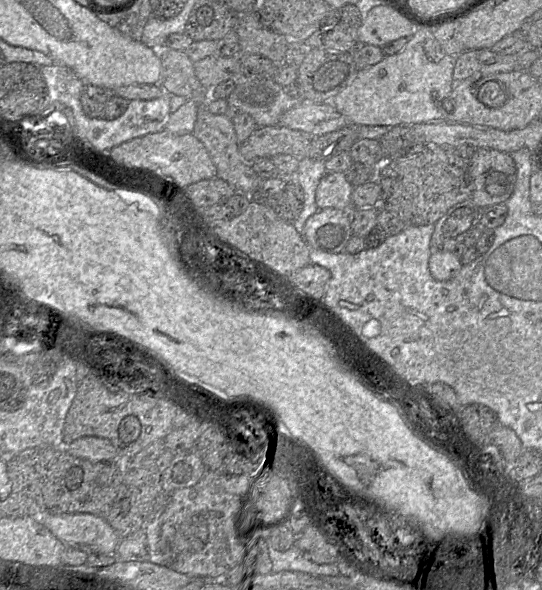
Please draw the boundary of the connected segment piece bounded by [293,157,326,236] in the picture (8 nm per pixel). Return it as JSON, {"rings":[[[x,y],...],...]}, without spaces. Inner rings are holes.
{"rings":[[[301,157],[298,159],[299,165],[295,174],[304,192],[304,205],[301,213],[293,222],[293,226],[303,236],[306,220],[319,210],[315,194],[321,178],[326,173],[326,168],[325,161],[322,160],[310,157]]]}

